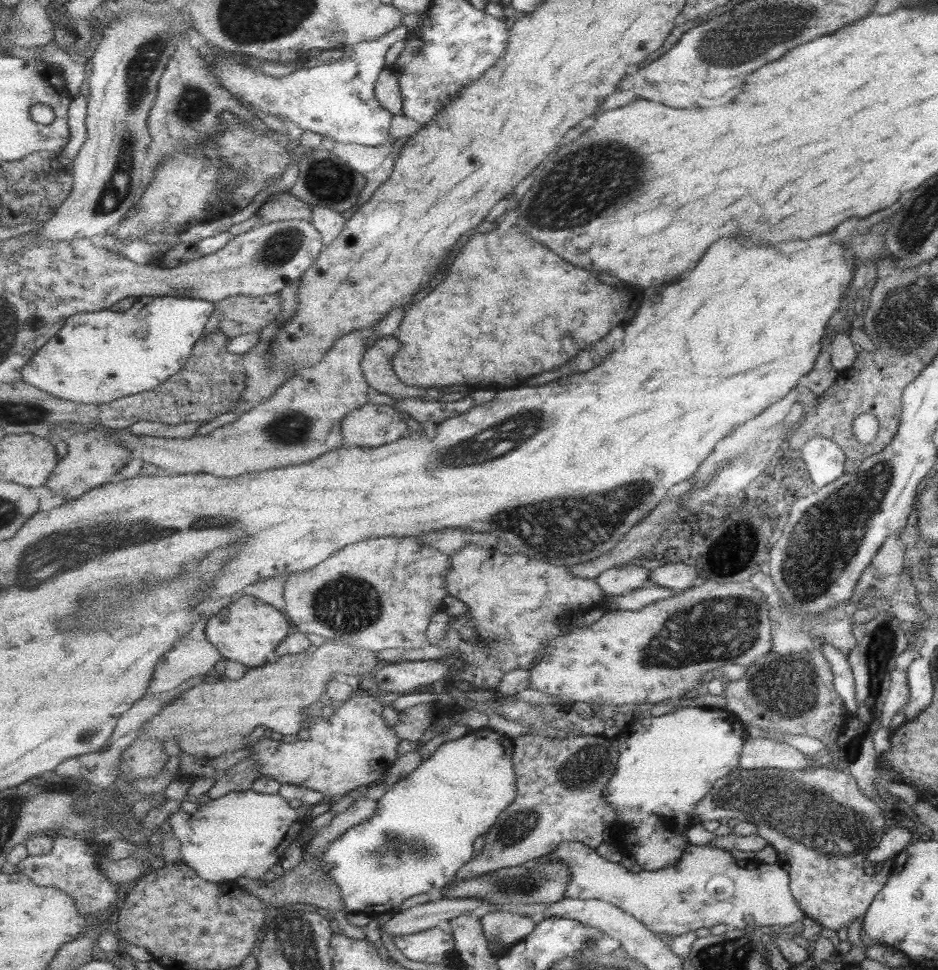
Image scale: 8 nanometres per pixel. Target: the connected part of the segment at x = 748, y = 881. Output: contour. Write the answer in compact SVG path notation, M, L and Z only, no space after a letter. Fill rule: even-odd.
M579 841L562 842L548 858L570 866L572 879L565 893L567 898L610 902L666 939L718 924L743 930L759 926L788 926L805 919L791 896L787 871L776 862L741 862L731 857L729 851L709 845L692 844L677 864L661 870L641 870L639 873L619 863L609 862L597 854L595 847ZM717 874L733 880L735 892L729 898L725 894L713 896L707 892L709 882Z

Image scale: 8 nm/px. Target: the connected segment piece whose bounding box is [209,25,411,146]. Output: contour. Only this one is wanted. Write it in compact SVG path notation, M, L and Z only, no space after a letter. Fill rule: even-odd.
M400 26L381 38L345 47L344 56L331 64L301 68L281 78L257 70L253 72L224 50L213 54L209 66L223 88L250 103L255 110L272 115L281 122L293 122L303 132L313 131L338 143L381 146L389 140L389 128L395 115L378 101L375 88L383 69L387 68L389 50L396 42L406 40L410 31L408 26Z

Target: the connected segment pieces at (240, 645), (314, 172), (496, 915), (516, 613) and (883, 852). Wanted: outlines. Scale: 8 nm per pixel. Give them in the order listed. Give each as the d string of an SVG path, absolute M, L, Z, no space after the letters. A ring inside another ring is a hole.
M239 596L229 610L225 610L225 620L217 614L211 618L207 634L209 640L221 650L225 658L231 658L241 662L245 668L263 667L267 664L267 658L271 652L276 652L279 645L289 634L289 618L271 604L259 600L253 596Z
M315 148L303 159L303 164L299 166L298 179L289 192L311 205L328 206L343 214L350 208L355 208L365 186L367 179L364 173L353 170L345 160L331 151Z
M495 911L483 913L481 917L485 936L488 940L498 938L500 942L504 942L505 951L530 936L537 925L521 913Z
M467 542L463 550L451 556L451 572L447 574L446 585L449 595L463 600L469 606L469 612L463 616L451 618L451 626L445 638L436 646L458 650L460 655L457 657L465 663L465 671L458 675L458 679L487 690L493 690L501 683L503 676L510 671L531 670L535 663L546 654L547 644L563 635L562 626L568 620L576 616L581 619L585 612L600 605L607 596L595 578L573 575L567 566L531 560L529 556L523 554L491 554L475 546L473 542Z
M913 826L885 829L877 846L866 854L866 859L877 864L887 858L900 858L904 848L913 840L912 828Z

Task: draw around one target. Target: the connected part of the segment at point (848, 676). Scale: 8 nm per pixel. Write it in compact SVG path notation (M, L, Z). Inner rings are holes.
M826 638L821 640L821 642L816 643L816 645L821 646L819 651L830 666L832 684L834 687L833 690L839 695L846 711L849 714L854 715L854 712L856 711L854 681L846 657L838 651L838 648L835 648L826 642Z

